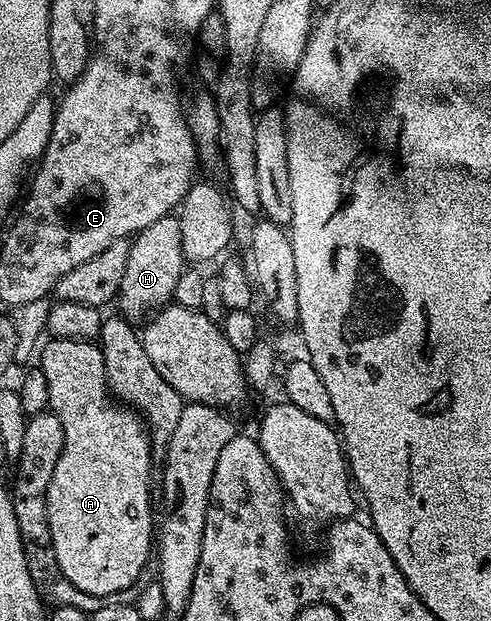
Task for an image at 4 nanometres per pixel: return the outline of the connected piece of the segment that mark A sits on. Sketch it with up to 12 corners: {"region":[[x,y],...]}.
{"region":[[94,341],[42,343],[66,452],[64,576],[106,600],[153,554],[151,440]]}

